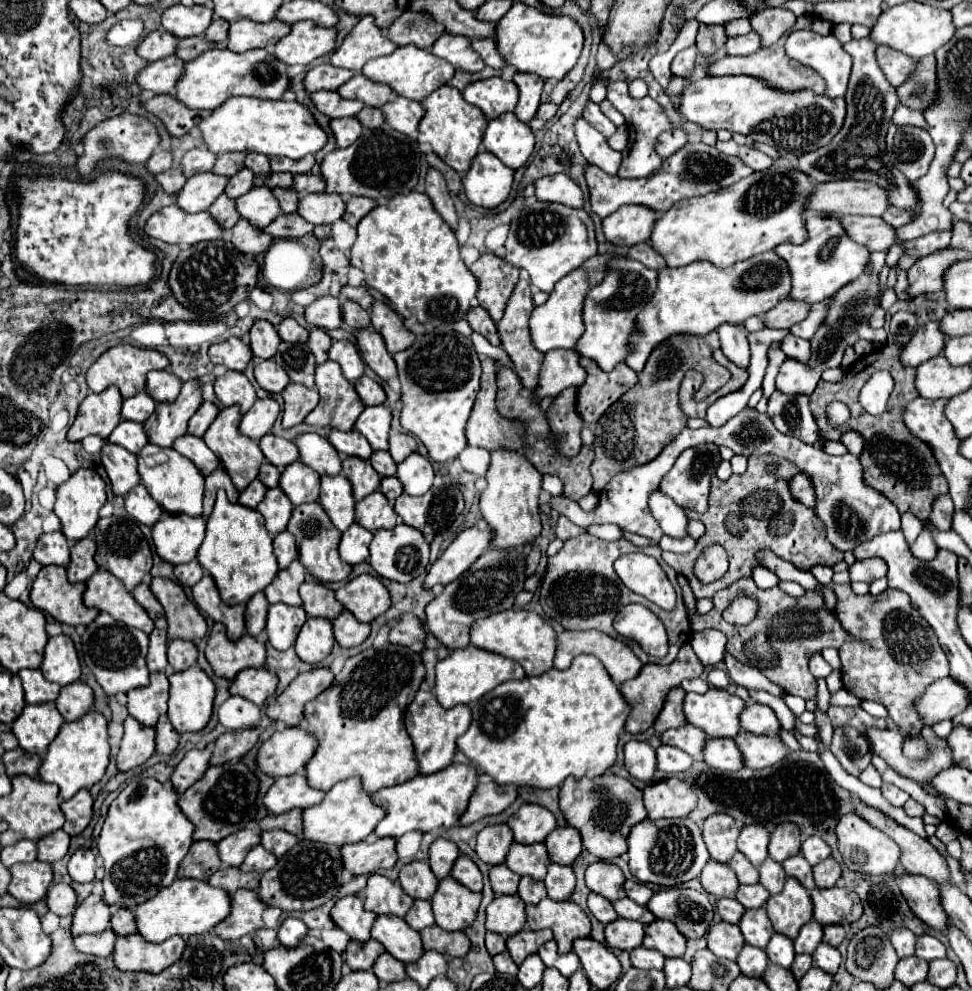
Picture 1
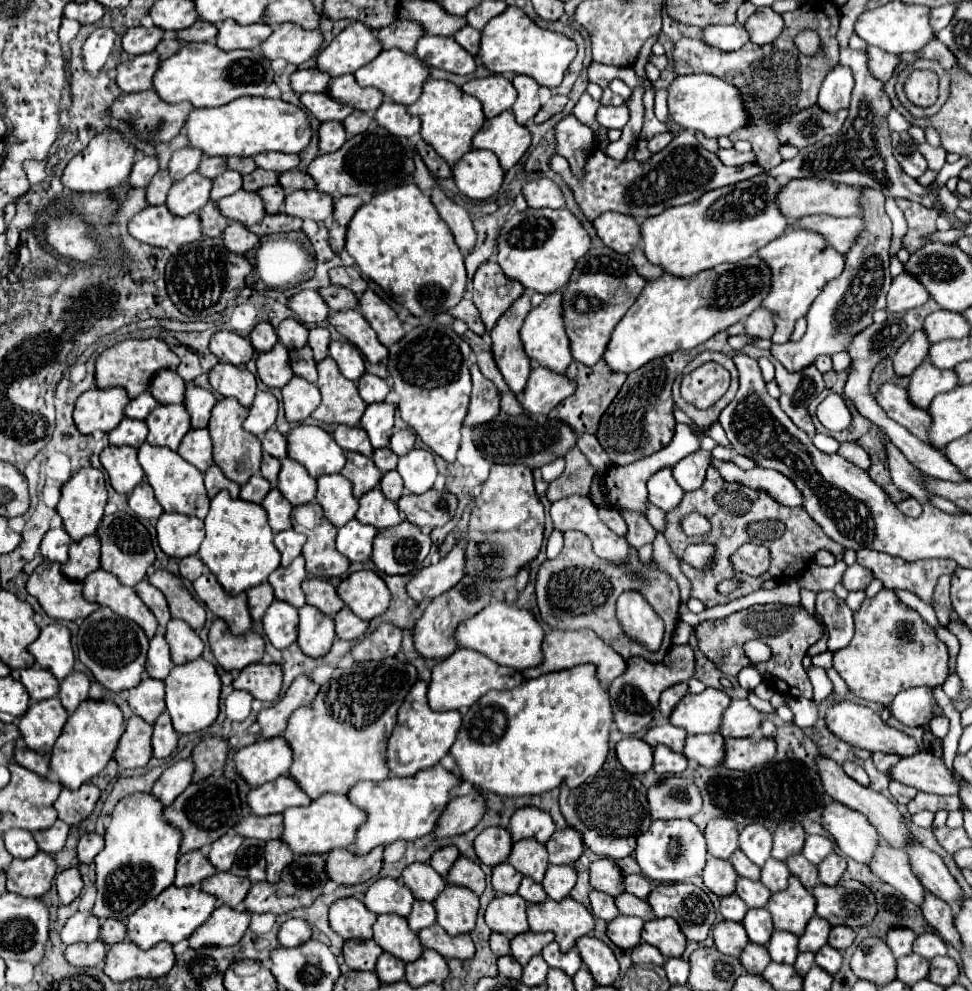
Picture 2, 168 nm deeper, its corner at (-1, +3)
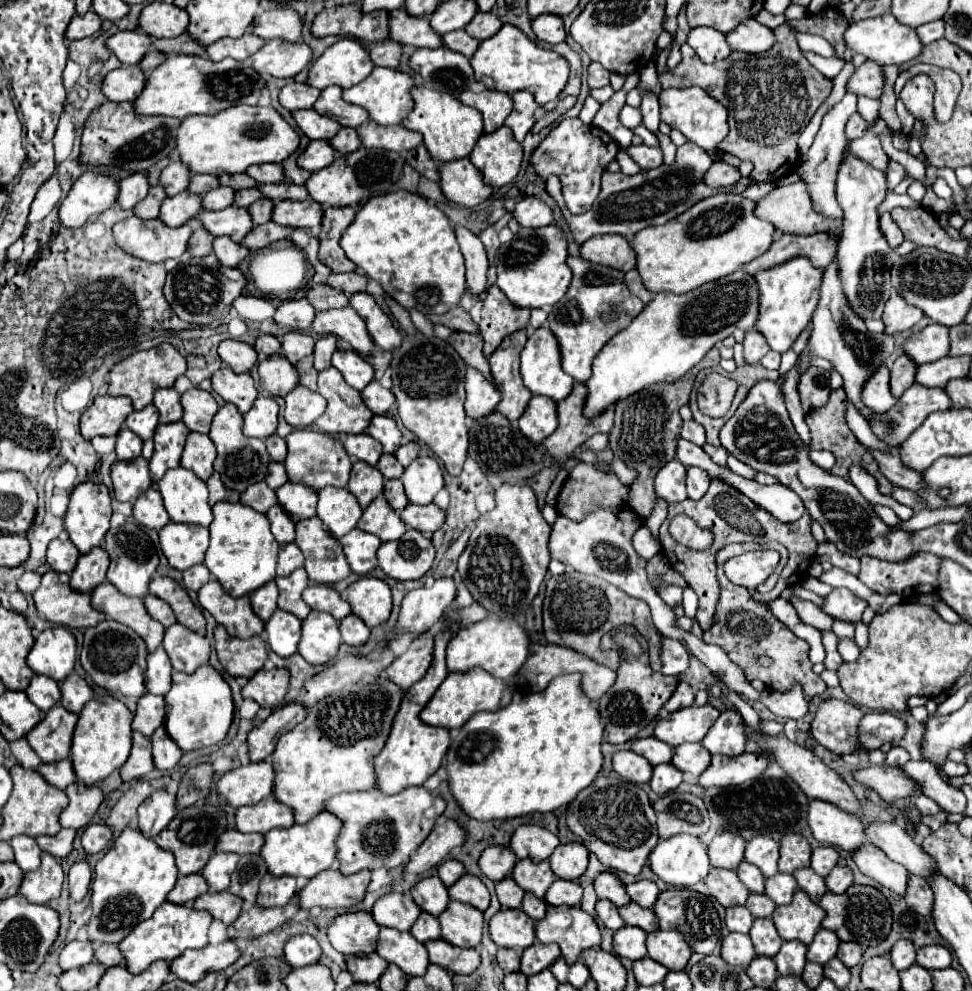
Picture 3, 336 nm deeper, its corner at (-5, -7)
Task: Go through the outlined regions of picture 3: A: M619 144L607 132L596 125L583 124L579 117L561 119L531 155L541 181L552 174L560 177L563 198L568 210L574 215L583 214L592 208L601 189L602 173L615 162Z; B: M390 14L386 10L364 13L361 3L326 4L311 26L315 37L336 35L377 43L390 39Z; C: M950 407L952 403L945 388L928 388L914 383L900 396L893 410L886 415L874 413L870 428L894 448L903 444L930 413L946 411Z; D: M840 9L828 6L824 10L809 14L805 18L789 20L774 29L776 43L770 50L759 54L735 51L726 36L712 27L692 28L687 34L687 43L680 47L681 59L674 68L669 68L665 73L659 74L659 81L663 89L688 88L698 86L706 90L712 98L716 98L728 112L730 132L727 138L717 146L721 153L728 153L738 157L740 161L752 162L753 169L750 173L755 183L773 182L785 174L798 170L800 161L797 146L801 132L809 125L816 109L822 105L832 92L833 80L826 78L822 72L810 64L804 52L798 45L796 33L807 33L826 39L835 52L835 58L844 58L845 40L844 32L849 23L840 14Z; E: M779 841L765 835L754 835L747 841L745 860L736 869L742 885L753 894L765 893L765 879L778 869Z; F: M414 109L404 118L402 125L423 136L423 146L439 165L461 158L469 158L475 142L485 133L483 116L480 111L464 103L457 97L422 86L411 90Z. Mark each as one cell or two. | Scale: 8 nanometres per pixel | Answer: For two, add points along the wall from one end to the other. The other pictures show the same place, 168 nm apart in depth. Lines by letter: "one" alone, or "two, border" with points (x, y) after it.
A: one
B: one
C: one
D: two, border (686, 43), (705, 63), (712, 63), (718, 59), (723, 59), (735, 51)
E: two, border (745, 860), (753, 863), (765, 878)
F: one

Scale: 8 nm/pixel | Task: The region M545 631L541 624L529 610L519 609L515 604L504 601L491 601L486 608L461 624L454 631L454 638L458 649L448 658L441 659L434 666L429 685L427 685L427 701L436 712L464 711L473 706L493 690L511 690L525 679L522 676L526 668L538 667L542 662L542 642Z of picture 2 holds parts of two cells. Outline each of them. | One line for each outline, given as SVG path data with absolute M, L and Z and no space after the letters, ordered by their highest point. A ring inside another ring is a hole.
M493 600L476 616L458 624L454 631L455 642L459 648L474 650L500 666L521 673L526 668L538 667L538 664L541 664L544 635L544 629L529 610Z
M458 647L448 658L438 661L432 669L427 685L427 701L436 712L464 711L476 704L487 692L511 690L524 680L521 672L500 666L474 650Z

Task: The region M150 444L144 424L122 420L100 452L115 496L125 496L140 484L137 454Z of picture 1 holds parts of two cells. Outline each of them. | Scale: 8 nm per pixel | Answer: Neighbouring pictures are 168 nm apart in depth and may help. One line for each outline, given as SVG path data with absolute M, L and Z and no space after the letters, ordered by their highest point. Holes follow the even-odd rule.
M128 420L120 421L107 441L125 447L127 451L136 456L142 447L150 444L144 429L144 424Z
M107 441L100 456L115 496L124 497L140 484L137 456L125 447Z

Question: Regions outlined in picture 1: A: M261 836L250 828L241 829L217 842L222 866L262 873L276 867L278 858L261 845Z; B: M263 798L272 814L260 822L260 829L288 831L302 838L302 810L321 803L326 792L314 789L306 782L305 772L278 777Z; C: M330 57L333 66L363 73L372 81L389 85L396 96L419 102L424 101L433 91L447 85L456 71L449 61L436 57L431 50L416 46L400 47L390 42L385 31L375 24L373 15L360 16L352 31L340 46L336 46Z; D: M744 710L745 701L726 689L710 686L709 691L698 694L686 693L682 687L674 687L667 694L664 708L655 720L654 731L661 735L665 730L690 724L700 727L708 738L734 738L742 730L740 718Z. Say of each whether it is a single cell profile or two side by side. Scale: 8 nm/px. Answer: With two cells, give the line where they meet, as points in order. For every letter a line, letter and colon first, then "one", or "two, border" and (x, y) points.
A: two, border (260, 844), (253, 846), (248, 851), (240, 866)
B: two, border (302, 809), (296, 807), (272, 814)
C: two, border (397, 45), (393, 52), (370, 59), (360, 71)
D: two, border (686, 693), (683, 699), (686, 723)

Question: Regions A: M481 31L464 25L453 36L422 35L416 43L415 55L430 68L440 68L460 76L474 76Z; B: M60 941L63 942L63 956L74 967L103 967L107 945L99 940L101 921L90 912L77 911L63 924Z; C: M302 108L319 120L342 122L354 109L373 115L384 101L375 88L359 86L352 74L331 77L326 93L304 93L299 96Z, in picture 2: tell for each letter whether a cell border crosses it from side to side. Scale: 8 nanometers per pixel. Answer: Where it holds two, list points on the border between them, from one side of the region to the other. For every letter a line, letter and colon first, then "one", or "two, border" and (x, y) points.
A: two, border (453, 36), (463, 47), (475, 58)
B: two, border (98, 940), (87, 943), (76, 942), (64, 947)
C: two, border (326, 93), (333, 99), (355, 108)

